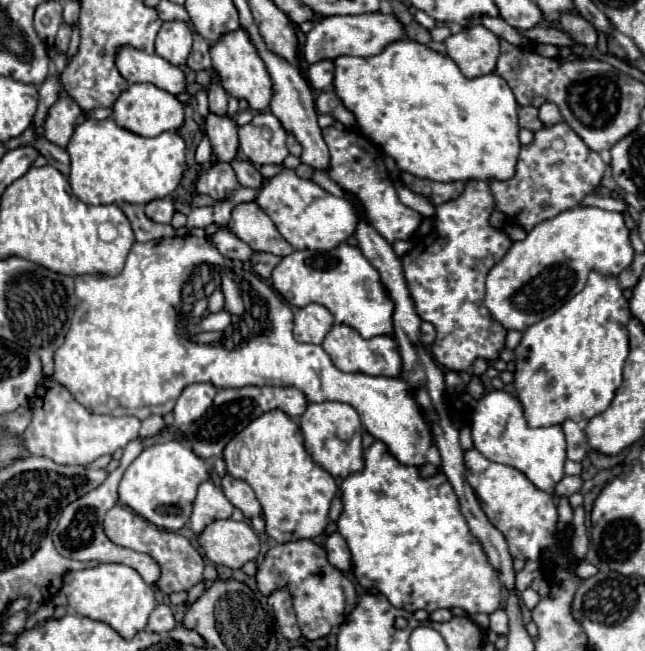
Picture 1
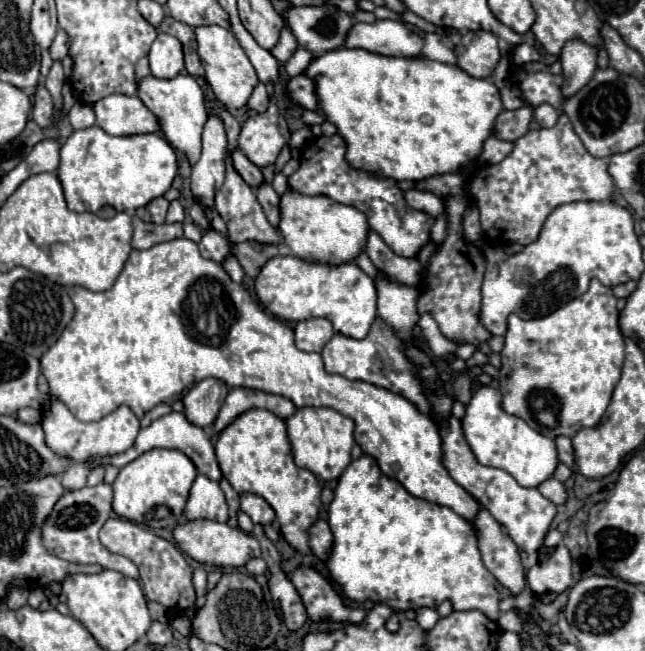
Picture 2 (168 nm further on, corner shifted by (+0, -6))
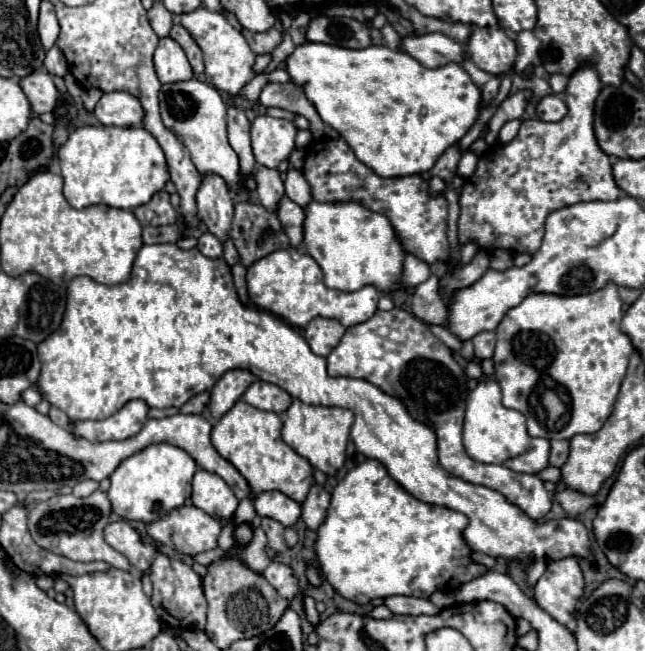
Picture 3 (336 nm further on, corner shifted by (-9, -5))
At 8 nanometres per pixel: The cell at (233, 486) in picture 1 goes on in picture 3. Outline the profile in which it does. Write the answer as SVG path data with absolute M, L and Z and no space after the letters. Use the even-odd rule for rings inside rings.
M279 491L259 493L253 501L253 507L259 517L271 517L279 521L283 527L295 525L295 521L301 515L301 505Z

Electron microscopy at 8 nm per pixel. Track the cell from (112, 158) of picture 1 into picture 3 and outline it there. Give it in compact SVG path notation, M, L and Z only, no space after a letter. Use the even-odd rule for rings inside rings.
M141 125L137 127L77 127L57 153L65 179L63 193L75 209L107 205L117 209L137 209L169 181L167 159L161 145Z

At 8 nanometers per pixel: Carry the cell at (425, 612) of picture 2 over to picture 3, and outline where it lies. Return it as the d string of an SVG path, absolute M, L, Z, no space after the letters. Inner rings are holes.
M387 597L385 605L395 615L437 615L441 609L435 607L429 599L417 599L417 597Z

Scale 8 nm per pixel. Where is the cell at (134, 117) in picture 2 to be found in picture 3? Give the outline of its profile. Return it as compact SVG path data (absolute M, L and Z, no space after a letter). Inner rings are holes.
M125 91L119 93L105 93L93 113L103 125L115 125L115 127L133 127L141 125L141 119L145 117L145 111L141 107L141 101Z

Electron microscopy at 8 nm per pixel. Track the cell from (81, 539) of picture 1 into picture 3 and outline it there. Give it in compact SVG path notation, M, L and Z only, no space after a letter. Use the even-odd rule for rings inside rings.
M95 491L89 497L75 497L75 495L57 495L49 501L37 503L29 513L29 531L37 545L49 549L57 555L63 555L73 561L105 561L117 569L131 571L131 563L109 547L103 539L103 529L111 517L111 503L105 491Z

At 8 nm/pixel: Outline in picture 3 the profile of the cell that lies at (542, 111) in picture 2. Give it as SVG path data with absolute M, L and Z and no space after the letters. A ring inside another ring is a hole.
M547 95L537 103L537 117L541 121L561 121L567 115L567 105L557 95Z

